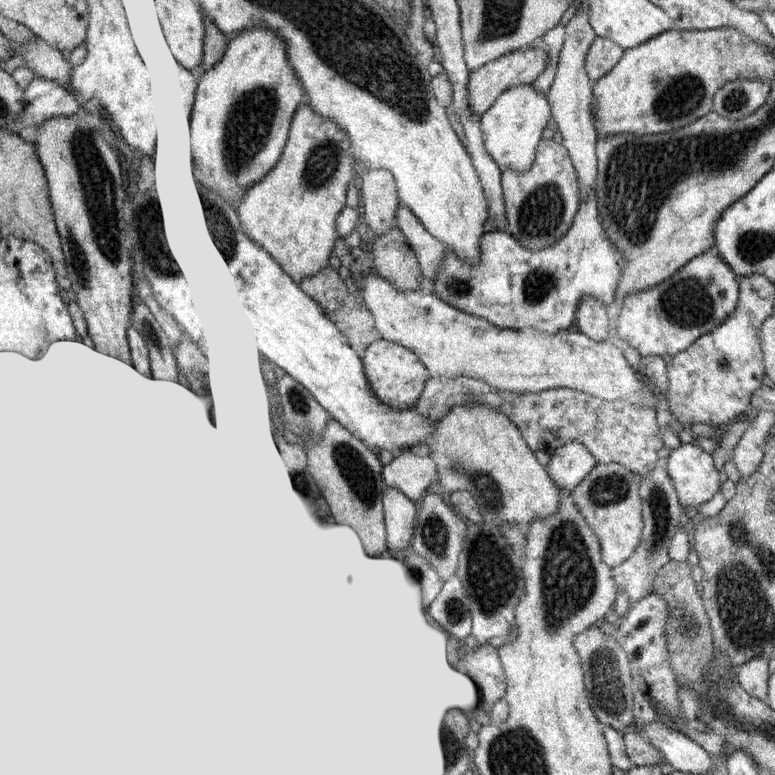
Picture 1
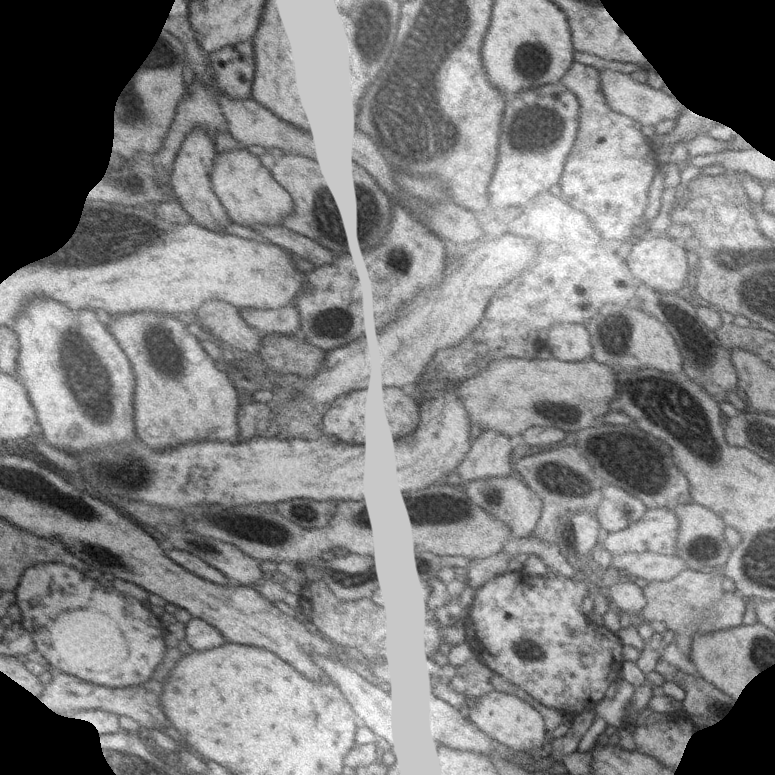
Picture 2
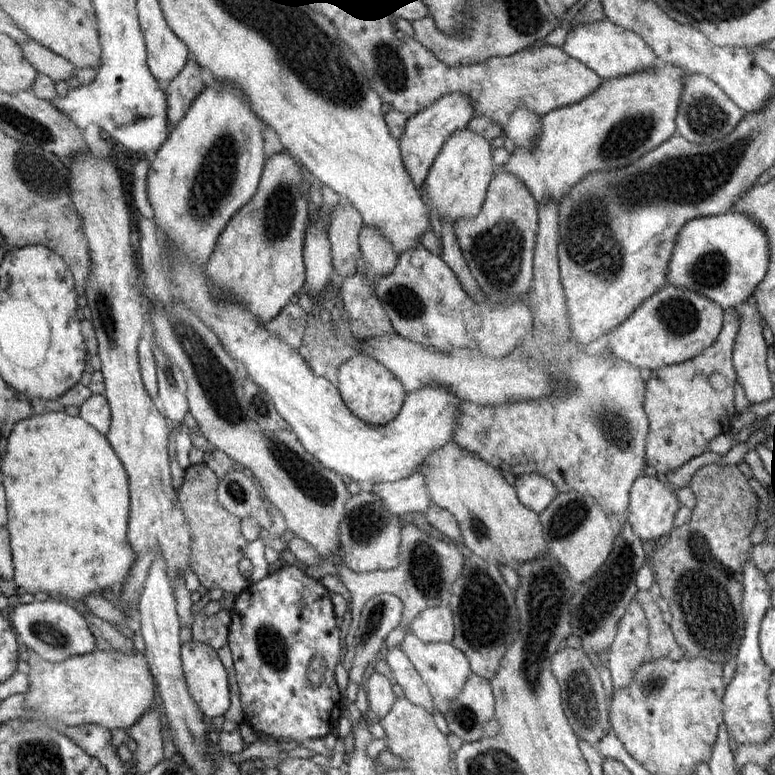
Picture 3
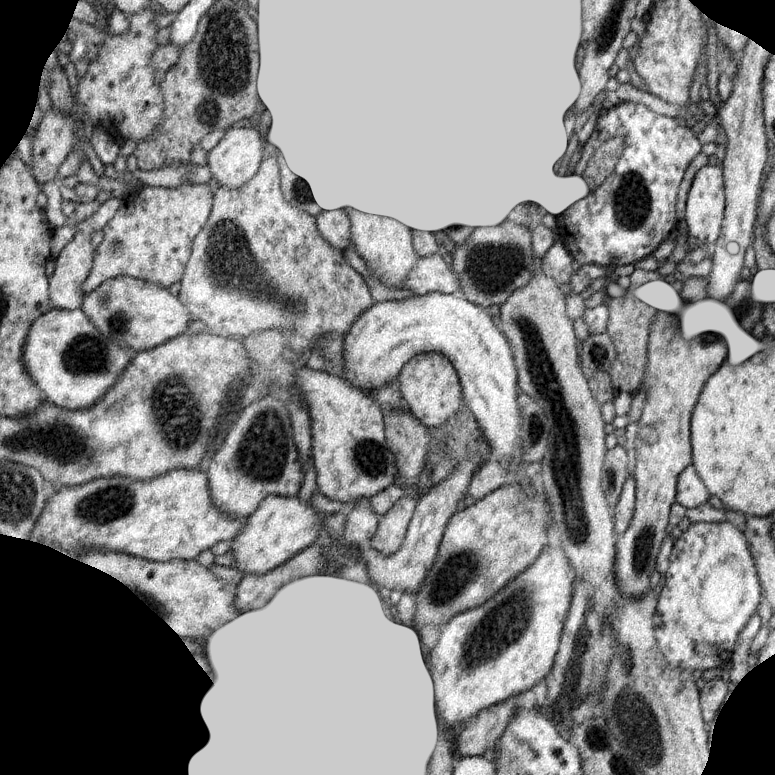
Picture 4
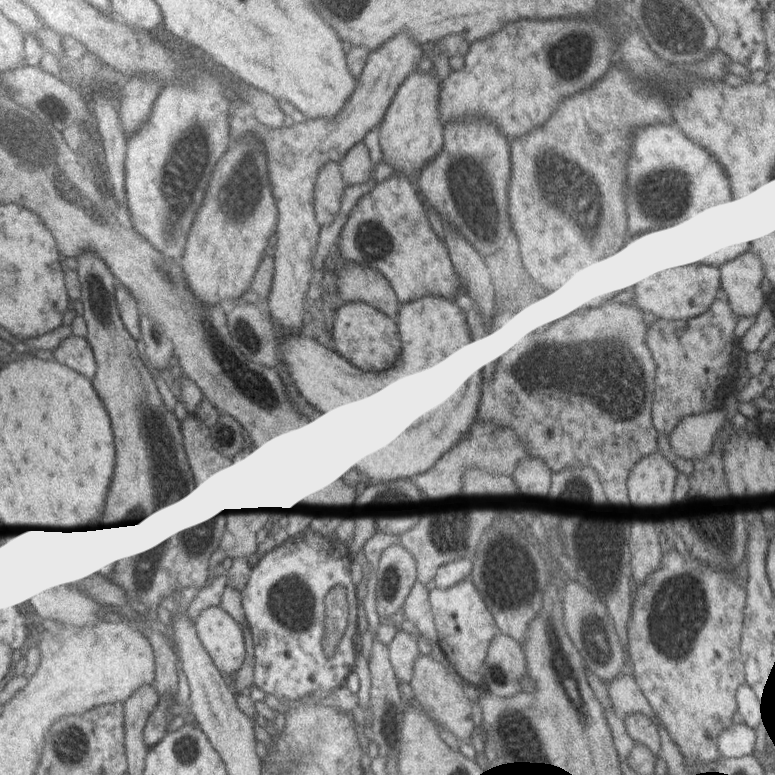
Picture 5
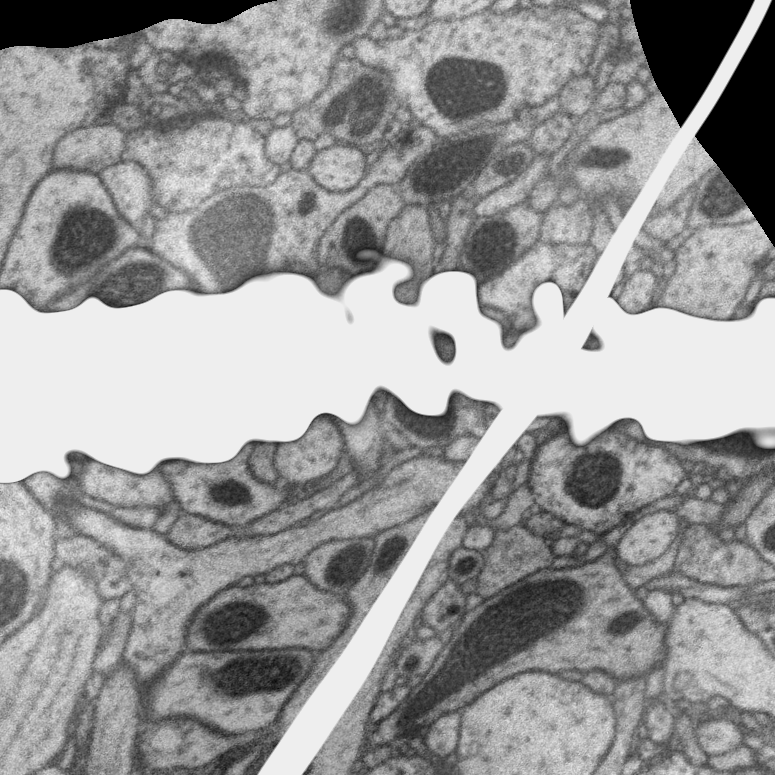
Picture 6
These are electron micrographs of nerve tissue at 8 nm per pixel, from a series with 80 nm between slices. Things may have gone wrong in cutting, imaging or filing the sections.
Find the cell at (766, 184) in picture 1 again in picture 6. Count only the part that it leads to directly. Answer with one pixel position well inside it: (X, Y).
(69, 227)

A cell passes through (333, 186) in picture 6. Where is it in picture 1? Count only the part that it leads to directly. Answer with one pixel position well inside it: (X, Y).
(693, 471)

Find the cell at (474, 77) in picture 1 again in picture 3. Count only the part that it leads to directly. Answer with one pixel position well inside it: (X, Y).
(426, 133)

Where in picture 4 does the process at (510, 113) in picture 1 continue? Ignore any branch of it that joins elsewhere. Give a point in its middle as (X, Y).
(280, 526)

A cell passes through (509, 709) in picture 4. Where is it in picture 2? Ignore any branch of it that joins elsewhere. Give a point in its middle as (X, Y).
(5, 340)

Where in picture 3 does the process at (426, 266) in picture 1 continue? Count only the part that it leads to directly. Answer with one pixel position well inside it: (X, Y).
(381, 259)

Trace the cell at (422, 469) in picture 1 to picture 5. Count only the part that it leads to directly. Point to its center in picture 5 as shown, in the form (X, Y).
(498, 451)

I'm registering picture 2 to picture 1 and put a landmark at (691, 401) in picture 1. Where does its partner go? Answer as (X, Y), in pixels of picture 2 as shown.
(605, 206)

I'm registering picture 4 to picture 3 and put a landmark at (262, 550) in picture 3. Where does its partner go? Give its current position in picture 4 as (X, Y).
(600, 291)

